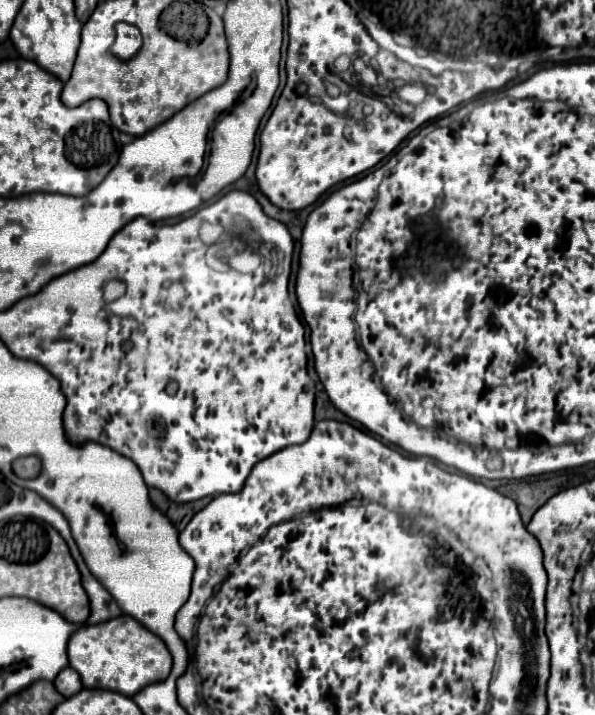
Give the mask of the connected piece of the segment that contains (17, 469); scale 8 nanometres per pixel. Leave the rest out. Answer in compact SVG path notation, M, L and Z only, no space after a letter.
M22 457L22 459L16 459L14 461L14 473L18 477L24 477L24 479L36 477L40 473L40 461L38 461L38 457Z

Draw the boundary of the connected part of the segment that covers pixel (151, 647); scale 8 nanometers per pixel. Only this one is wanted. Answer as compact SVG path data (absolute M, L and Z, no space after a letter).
M120 615L98 625L82 625L68 641L68 661L82 677L84 687L100 687L136 695L150 683L162 681L172 669L172 655L164 641L130 615Z

